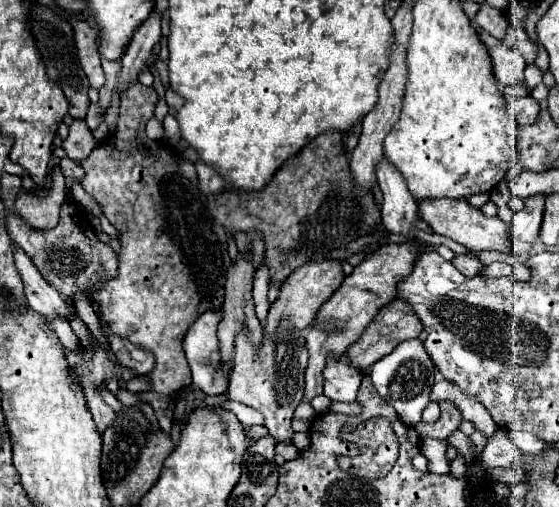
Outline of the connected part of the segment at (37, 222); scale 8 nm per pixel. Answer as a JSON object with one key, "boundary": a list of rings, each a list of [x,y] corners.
{"boundary":[[[51,158],[51,188],[45,196],[33,194],[33,192],[19,192],[17,198],[17,212],[19,216],[33,228],[49,230],[55,228],[59,222],[59,210],[61,204],[67,198],[67,186],[65,176],[59,168],[59,158]]]}

